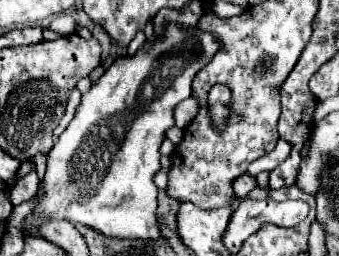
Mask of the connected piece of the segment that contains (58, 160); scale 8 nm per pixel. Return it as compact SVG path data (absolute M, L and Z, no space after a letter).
M167 22L163 26L163 34L155 34L153 42L147 40L135 56L117 58L89 88L89 92L81 96L75 118L51 148L47 158L47 174L43 178L47 194L29 216L29 222L39 226L47 216L55 216L77 220L107 236L143 240L157 238L157 186L153 184L153 174L159 170L159 148L167 138L167 130L175 126L175 106L191 96L195 72L205 68L219 48L223 48L223 44L213 32L205 32L199 26L185 28L177 22Z

